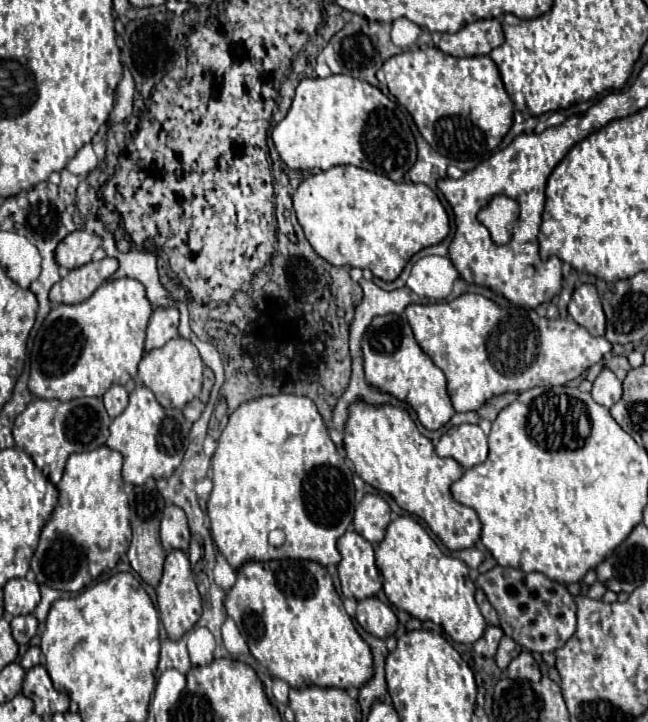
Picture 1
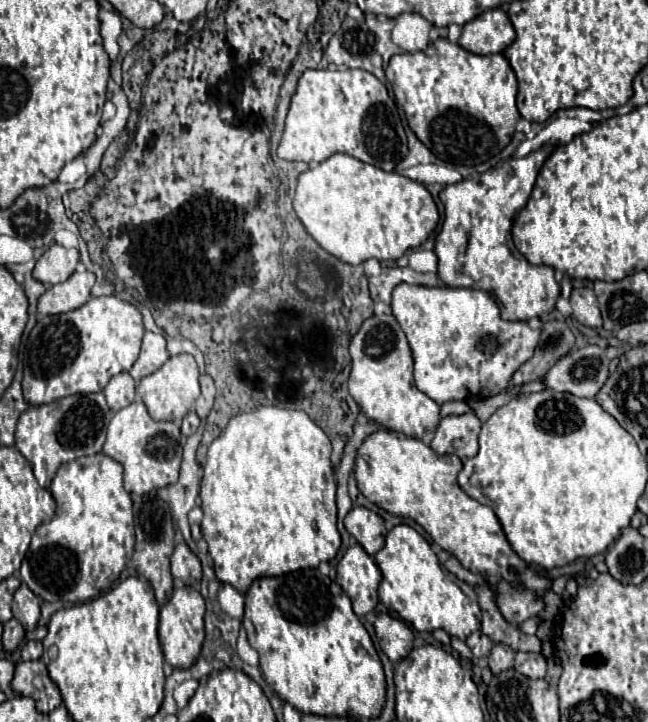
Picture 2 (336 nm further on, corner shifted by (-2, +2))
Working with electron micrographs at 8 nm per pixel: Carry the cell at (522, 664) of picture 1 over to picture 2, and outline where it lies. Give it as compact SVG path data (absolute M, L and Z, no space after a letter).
M517 652L515 670L527 678L543 678L545 676L545 658L543 654L535 654L535 652Z

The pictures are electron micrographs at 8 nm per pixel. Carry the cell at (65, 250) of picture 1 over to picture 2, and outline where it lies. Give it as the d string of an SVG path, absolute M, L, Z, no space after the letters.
M53 244L45 254L35 262L33 276L45 286L53 286L59 282L65 282L79 262L79 252L75 248L63 248L59 244Z

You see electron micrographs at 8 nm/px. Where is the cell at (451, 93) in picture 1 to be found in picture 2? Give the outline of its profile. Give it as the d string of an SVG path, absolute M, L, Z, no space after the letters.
M439 38L431 50L417 54L397 54L389 60L385 70L387 80L393 86L395 100L403 106L407 124L413 134L435 152L435 156L453 166L477 166L497 156L513 138L515 124L519 118L515 96L517 96L517 78L509 60L503 54L479 56L463 50L459 44L449 42L447 38Z

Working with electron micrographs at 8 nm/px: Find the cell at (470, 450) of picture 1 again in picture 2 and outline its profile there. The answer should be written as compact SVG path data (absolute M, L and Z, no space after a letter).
M473 412L459 414L459 416L445 416L435 430L435 436L431 440L431 448L437 454L455 454L459 458L473 458L479 450L479 444L477 444L479 430L481 430L481 422Z

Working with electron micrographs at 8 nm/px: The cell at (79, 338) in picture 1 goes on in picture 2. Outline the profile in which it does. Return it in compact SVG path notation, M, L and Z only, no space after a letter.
M99 296L73 312L57 316L39 316L25 344L23 396L35 404L51 404L69 394L101 392L107 382L135 364L145 334L141 312L117 298Z

